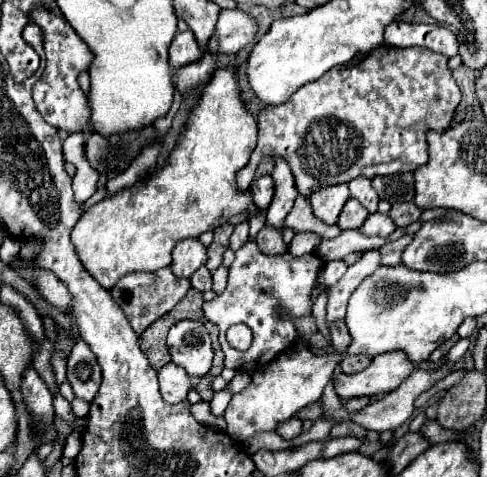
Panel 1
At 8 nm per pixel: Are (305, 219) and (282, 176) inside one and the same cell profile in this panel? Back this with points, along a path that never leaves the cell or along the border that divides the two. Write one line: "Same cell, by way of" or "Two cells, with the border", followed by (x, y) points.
Two cells, with the border (284, 227), (285, 218), (294, 206), (299, 194)

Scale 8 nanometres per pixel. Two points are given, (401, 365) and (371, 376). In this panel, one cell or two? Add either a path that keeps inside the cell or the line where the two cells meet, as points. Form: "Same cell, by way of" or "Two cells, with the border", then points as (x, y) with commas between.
Same cell, by way of (384, 371)

